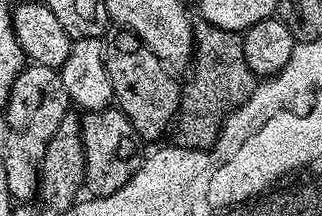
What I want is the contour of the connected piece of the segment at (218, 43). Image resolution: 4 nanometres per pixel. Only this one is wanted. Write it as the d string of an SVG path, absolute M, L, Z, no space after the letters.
M200 20L192 31L194 53L188 83L180 92L180 107L170 130L170 138L183 150L211 148L224 129L224 121L256 91L258 79L246 64L244 39L237 31L223 30Z

